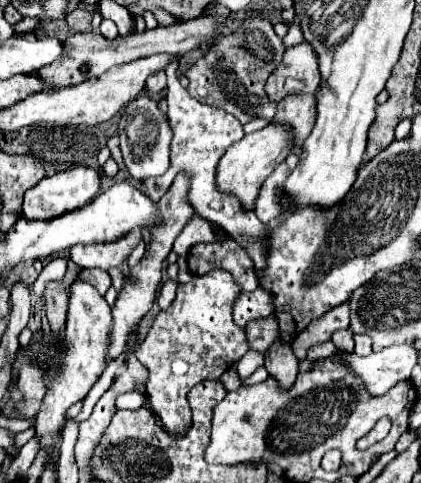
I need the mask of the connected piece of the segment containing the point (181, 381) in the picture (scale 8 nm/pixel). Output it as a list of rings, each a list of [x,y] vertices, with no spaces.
[[[225,269],[193,277],[189,283],[179,285],[173,305],[157,315],[149,335],[135,351],[137,359],[151,371],[147,381],[149,403],[171,437],[183,437],[193,425],[187,401],[191,387],[205,379],[219,379],[249,351],[247,335],[233,323],[231,315],[239,295],[241,287]]]

